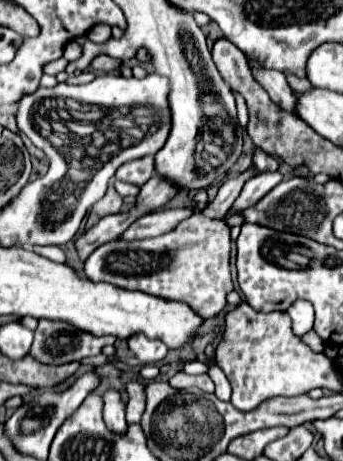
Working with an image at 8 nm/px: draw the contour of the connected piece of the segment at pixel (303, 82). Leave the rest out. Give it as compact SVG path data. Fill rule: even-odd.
M284 72L284 76L286 76L288 84L290 84L294 90L302 90L302 92L308 92L308 90L312 88L312 86L310 86L310 82L308 82L306 78L298 78L298 76L290 74L290 72Z

